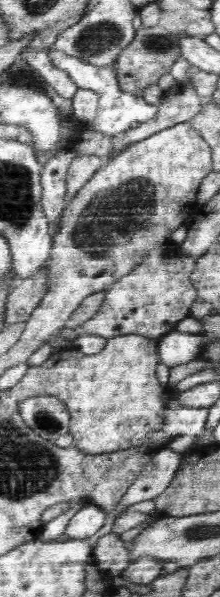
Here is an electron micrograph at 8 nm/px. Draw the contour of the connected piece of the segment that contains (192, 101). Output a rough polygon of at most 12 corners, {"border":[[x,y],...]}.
{"border":[[189,81],[182,93],[158,105],[157,116],[117,133],[114,152],[102,157],[106,165],[131,143],[201,111],[199,95]]}

